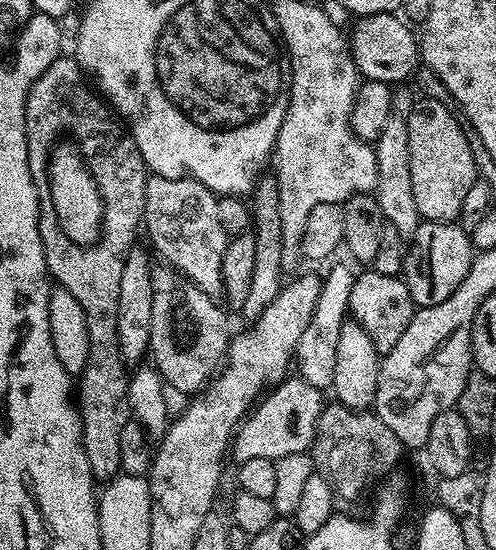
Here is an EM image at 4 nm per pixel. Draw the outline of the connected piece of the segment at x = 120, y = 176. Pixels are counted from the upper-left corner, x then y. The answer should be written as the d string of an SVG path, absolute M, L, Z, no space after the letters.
M60 56L41 72L27 94L25 144L31 179L43 188L48 185L51 149L60 137L58 134L68 130L87 166L93 168L103 201L102 233L94 245L79 246L65 234L47 192L39 195L39 231L48 275L58 285L73 292L73 297L81 303L81 312L85 312L85 324L89 328L89 360L77 378L83 447L91 475L96 480L110 480L120 473L121 431L132 417L127 391L129 367L121 356L117 336L117 296L121 292L121 268L125 268L125 256L129 248L136 245L135 233L141 230L149 171L126 125L108 109L89 82L87 87L86 81L84 71L71 56Z

